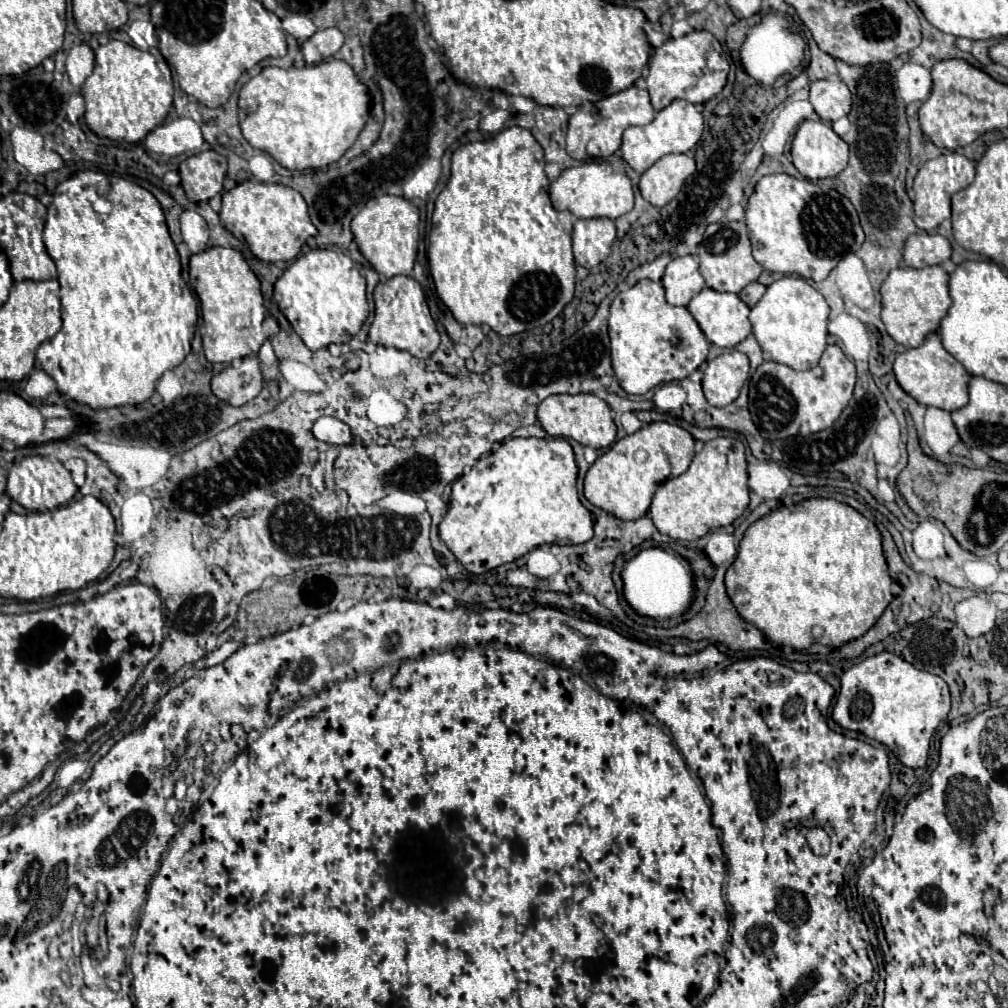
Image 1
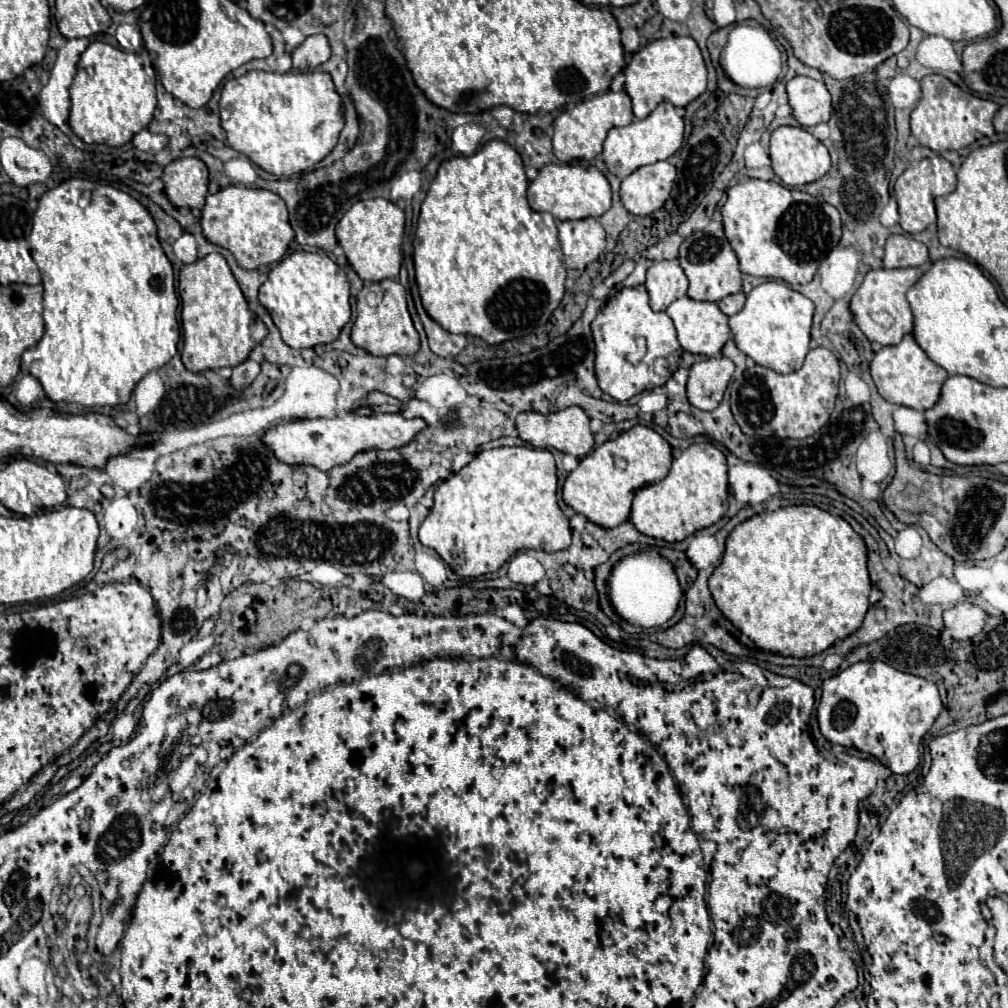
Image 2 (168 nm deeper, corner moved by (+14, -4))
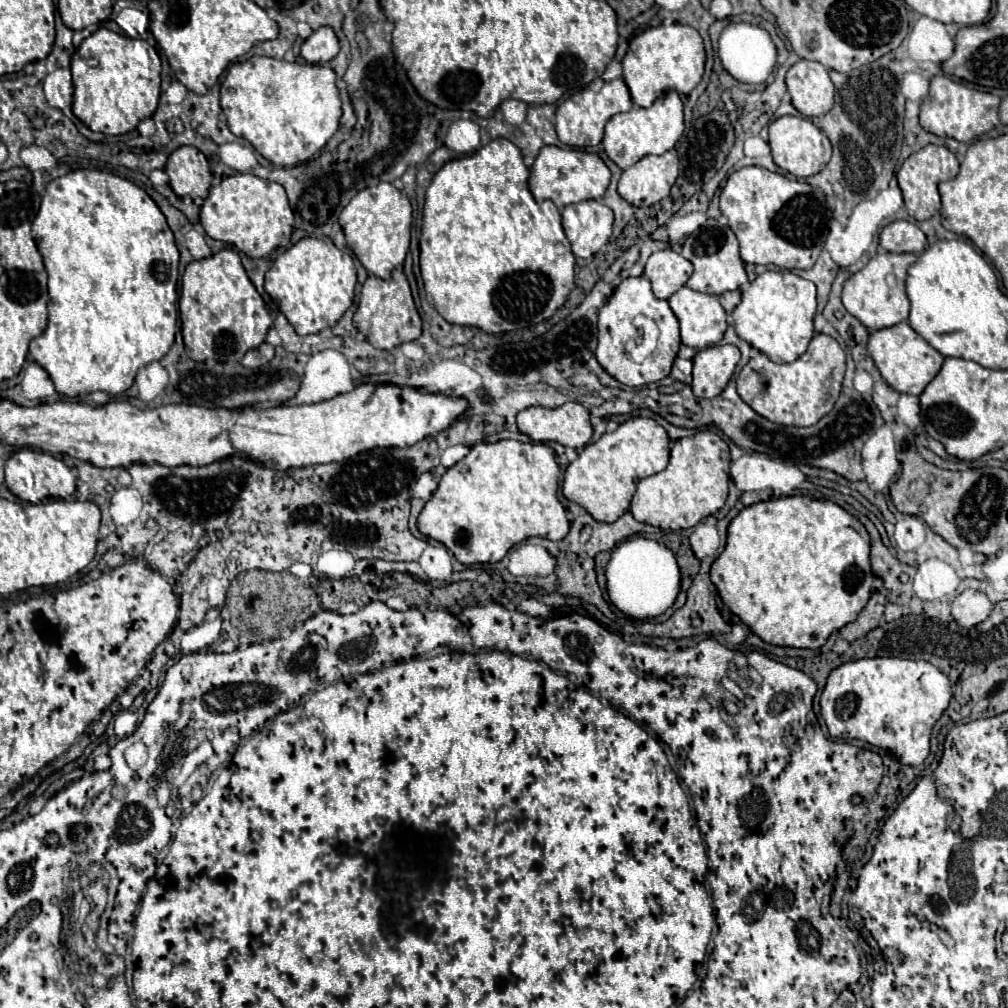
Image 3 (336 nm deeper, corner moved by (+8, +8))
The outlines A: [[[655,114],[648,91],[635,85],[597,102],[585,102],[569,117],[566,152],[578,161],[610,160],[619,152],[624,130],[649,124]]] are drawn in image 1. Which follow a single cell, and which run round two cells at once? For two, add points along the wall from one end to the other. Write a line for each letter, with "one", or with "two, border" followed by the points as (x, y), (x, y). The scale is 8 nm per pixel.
A: one

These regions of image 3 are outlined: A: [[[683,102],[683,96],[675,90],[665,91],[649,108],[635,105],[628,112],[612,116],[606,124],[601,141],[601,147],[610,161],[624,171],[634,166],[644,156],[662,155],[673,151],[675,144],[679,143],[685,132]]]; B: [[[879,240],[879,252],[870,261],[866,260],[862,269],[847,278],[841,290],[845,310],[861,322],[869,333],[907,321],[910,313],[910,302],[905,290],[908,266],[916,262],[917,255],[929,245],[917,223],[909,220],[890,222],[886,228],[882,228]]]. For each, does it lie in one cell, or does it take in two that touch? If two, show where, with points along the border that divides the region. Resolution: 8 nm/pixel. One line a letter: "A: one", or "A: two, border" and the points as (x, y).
A: one
B: two, border (880, 250), (910, 252), (916, 255)

